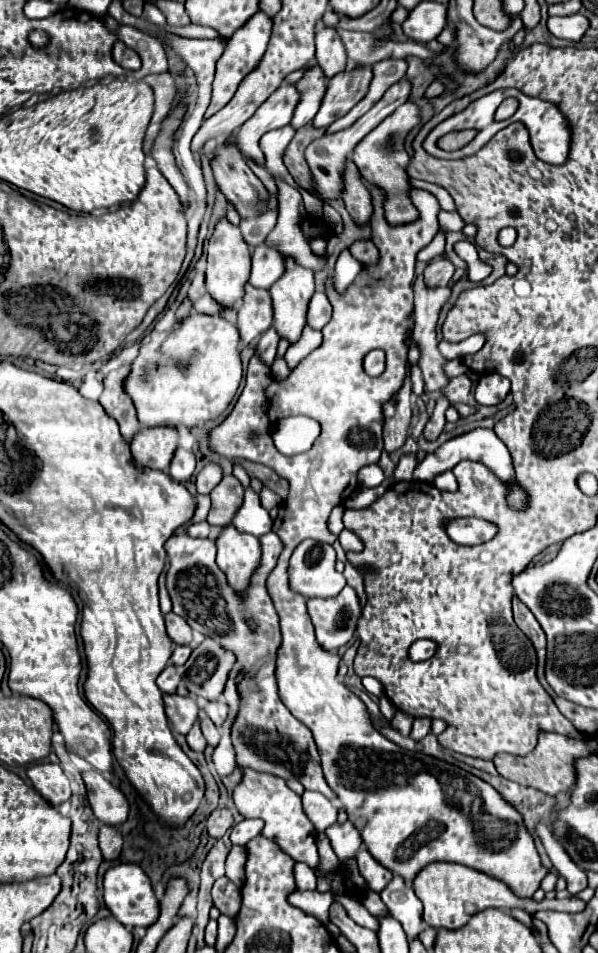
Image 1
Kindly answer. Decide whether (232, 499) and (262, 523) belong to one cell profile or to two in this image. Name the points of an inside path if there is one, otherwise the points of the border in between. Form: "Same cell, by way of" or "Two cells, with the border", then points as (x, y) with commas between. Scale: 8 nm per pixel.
Two cells, with the border (232, 523), (234, 516), (237, 515), (238, 510), (242, 507), (245, 489)

